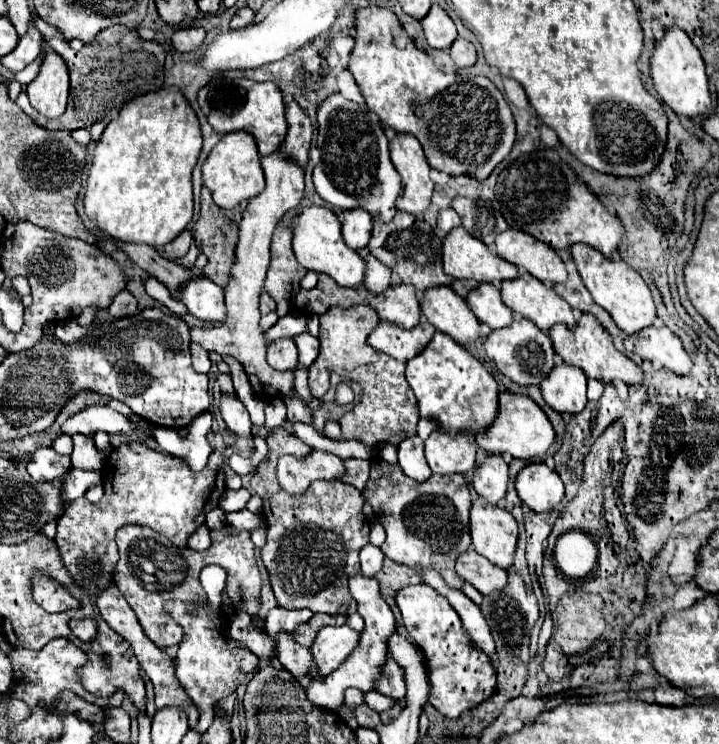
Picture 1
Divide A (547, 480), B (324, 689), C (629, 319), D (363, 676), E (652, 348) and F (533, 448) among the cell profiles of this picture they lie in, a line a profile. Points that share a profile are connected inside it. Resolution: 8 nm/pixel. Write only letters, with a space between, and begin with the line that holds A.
A
B D
C
E
F

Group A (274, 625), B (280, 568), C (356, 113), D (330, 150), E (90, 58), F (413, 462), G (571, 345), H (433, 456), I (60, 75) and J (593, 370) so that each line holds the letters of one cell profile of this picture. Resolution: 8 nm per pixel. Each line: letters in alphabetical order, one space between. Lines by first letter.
A
B
C D
E
F
G J
H
I

